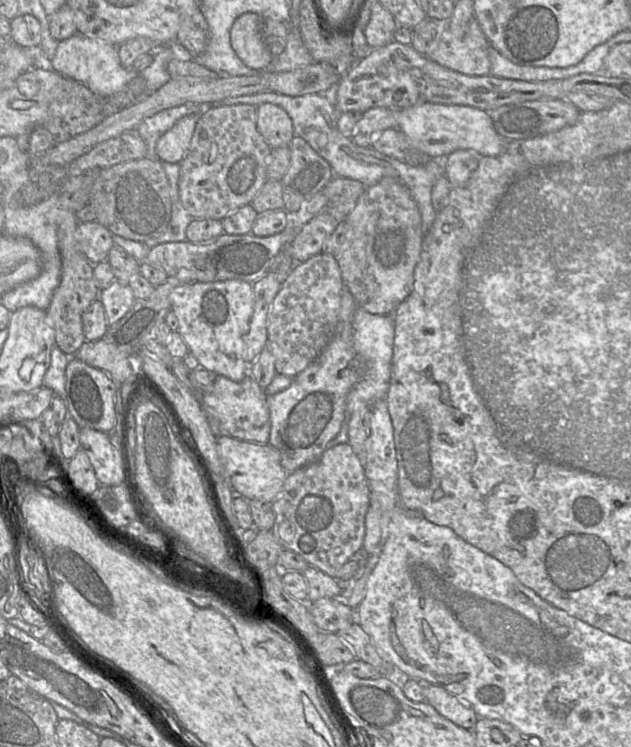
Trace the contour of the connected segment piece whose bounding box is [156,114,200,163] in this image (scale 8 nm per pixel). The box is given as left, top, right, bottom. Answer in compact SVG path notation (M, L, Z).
M200 114L185 116L159 138L156 154L161 162L180 163L184 159L199 118Z

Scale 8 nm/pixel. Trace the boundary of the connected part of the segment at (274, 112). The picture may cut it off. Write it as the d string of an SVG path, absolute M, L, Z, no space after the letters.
M271 103L257 106L257 130L272 150L289 146L295 136L288 113Z

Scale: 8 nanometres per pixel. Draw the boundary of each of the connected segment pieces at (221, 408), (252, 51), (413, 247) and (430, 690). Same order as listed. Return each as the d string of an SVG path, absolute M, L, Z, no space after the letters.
M217 375L212 392L201 394L199 402L214 410L222 432L241 441L268 444L271 423L266 396L265 391L250 375L246 375L240 382Z
M247 12L239 16L231 29L231 46L242 62L251 69L263 71L271 68L273 56L262 33L263 18Z
M384 177L366 188L356 207L347 215L347 238L336 256L344 286L352 294L358 307L377 315L394 314L396 307L413 289L414 269L420 257L423 231L416 201L407 186L394 177Z
M425 685L425 701L432 705L436 711L454 724L472 731L478 716L475 711L444 688Z

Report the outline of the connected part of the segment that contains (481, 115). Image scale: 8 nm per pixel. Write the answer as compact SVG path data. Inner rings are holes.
M422 103L398 111L397 129L433 160L442 160L456 150L470 150L479 156L498 156L507 146L493 126L489 113L470 106Z

